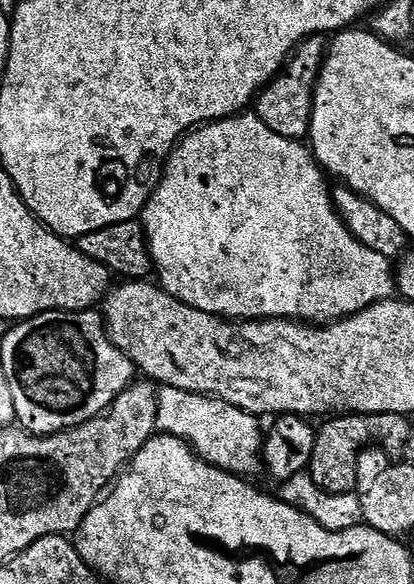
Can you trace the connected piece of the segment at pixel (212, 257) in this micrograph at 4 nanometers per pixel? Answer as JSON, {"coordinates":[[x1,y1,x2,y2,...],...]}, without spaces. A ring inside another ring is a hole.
{"coordinates":[[244,111,237,117,210,121,208,125,191,130,168,157,167,164,163,166,163,177,152,188,151,197,141,214,143,229,147,232,147,246,151,248,151,263,157,277,159,273,158,284,166,293,175,291,177,299,187,295,189,299,197,299,191,295,191,283,199,285,205,279,205,273,215,273,213,279,217,281,217,295,213,301,203,301,201,311,227,311,227,319,238,319,243,313,247,315,251,311,249,301,257,307,257,291,263,293,263,289,269,289,273,295,265,295,265,301,269,301,263,305,267,307,267,319,275,317,273,309,281,309,281,303,285,305,285,297,281,299,277,295,281,293,281,287,285,289,285,277,287,311,292,321,340,321,342,317,351,317,378,301,392,300,397,293,392,258,373,251,373,247,365,247,365,243,351,234,339,216,326,180,328,178,319,168,314,153,303,141,285,139,285,135,269,131,254,112],[249,261,259,263,259,273,257,267,249,267,253,265]]}

